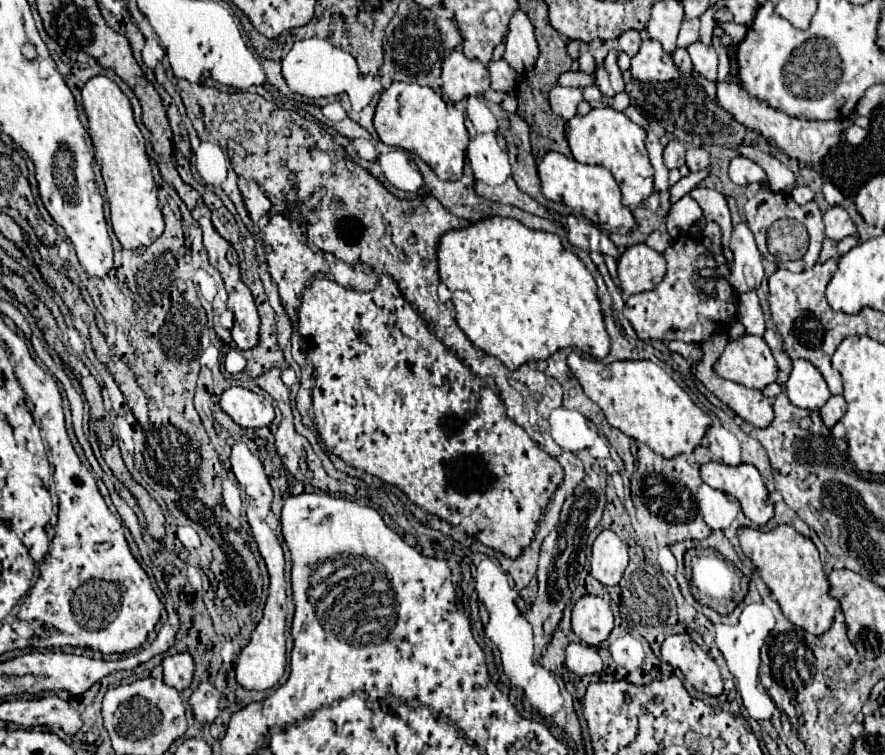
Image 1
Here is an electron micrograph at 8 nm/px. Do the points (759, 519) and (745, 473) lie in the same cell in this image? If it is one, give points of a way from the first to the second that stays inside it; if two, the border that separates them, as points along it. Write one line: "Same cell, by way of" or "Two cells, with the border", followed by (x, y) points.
Same cell, by way of (758, 518), (753, 475)

